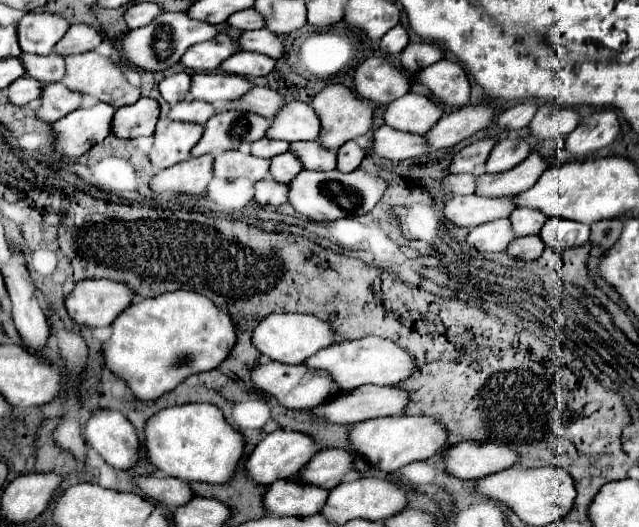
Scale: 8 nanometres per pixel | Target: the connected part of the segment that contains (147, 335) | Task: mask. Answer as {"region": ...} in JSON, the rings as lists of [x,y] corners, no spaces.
{"region":[[[180,289],[164,293],[160,297],[138,299],[136,303],[132,303],[120,315],[120,319],[112,323],[112,337],[102,345],[102,353],[106,367],[112,373],[120,375],[130,385],[132,393],[138,399],[146,401],[172,391],[178,383],[182,383],[190,375],[216,369],[226,359],[226,355],[230,355],[234,343],[236,343],[236,325],[232,323],[230,315],[220,311],[208,297]]]}

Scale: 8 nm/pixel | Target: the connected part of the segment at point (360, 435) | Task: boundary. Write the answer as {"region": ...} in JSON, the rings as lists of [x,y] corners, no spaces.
{"region":[[[394,415],[394,417],[378,417],[378,419],[356,423],[352,427],[350,441],[354,449],[362,453],[372,465],[392,473],[412,461],[426,461],[442,453],[446,449],[446,437],[448,437],[448,431],[444,431],[444,427],[440,427],[440,423],[436,423],[436,419],[428,415],[422,415],[422,417]]]}

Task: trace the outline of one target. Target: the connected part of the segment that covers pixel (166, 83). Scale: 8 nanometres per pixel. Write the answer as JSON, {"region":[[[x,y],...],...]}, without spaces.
{"region":[[[180,71],[180,73],[174,73],[174,75],[168,75],[160,81],[158,89],[160,89],[160,95],[170,103],[178,103],[182,99],[186,99],[188,91],[190,91],[190,75],[186,71]]]}

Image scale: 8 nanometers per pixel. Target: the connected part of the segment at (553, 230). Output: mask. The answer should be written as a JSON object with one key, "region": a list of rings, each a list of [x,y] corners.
{"region":[[[548,219],[540,231],[540,237],[546,243],[546,247],[570,249],[588,243],[590,227],[566,219]]]}

